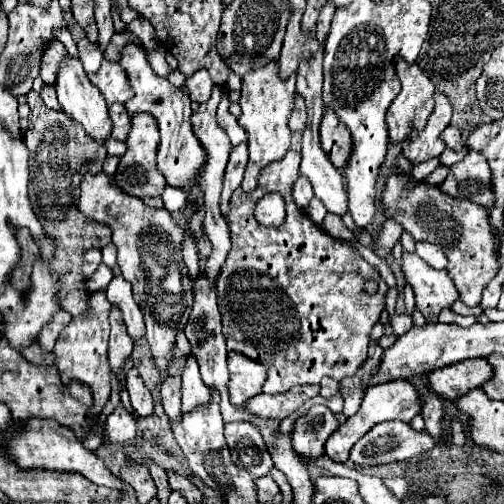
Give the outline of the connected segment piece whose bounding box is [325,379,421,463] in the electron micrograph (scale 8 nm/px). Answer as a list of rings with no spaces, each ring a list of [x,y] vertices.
[[[393,379],[389,383],[379,383],[379,385],[371,385],[367,387],[365,391],[365,397],[363,397],[363,403],[359,407],[359,411],[351,417],[347,417],[347,421],[343,425],[337,427],[337,431],[329,437],[329,441],[325,443],[325,453],[335,461],[335,463],[345,463],[347,457],[349,457],[349,451],[351,447],[377,423],[381,421],[391,421],[391,419],[397,419],[397,421],[403,421],[403,423],[409,423],[421,409],[421,399],[417,395],[417,391],[411,387],[411,383],[407,379]]]

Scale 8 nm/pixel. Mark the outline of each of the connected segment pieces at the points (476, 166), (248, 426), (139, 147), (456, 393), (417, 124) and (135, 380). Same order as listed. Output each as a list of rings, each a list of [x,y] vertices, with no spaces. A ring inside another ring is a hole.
[[[470,150],[463,161],[455,163],[439,189],[455,199],[469,199],[483,207],[493,205],[491,171],[485,157],[477,151]]]
[[[227,423],[225,425],[225,439],[237,467],[243,467],[253,477],[269,475],[273,461],[271,453],[253,423]]]
[[[133,113],[131,115],[131,131],[127,137],[127,151],[119,161],[119,167],[115,171],[115,183],[129,195],[135,197],[157,197],[165,189],[165,177],[159,173],[157,163],[155,163],[155,153],[159,145],[159,131],[157,131],[157,121],[149,113]]]
[[[477,357],[429,373],[429,385],[441,399],[455,401],[469,393],[469,389],[479,389],[489,377],[493,377],[493,365],[489,365],[487,359]]]
[[[397,63],[397,75],[401,79],[401,93],[387,109],[387,131],[393,143],[403,143],[413,131],[421,131],[433,111],[433,83],[417,67],[417,63]]]
[[[133,367],[133,369],[127,373],[127,391],[129,391],[131,405],[133,405],[133,409],[135,409],[137,415],[145,417],[145,415],[151,415],[151,413],[153,413],[151,393],[149,393],[149,389],[143,385],[143,379],[139,377],[137,367]]]

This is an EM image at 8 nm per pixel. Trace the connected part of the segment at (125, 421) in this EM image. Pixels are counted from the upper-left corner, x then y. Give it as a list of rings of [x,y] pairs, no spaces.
[[[117,405],[117,409],[107,417],[105,421],[105,443],[111,443],[111,445],[121,445],[129,439],[135,437],[135,431],[137,431],[137,421],[135,417],[131,417],[123,405]]]

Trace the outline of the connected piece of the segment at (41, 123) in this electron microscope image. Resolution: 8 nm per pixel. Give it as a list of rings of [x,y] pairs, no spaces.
[[[37,91],[27,93],[27,103],[31,107],[29,113],[29,129],[25,131],[25,145],[29,149],[29,197],[31,205],[41,219],[45,231],[49,235],[57,237],[59,249],[53,259],[53,271],[59,273],[63,281],[63,289],[59,293],[61,307],[71,313],[73,317],[81,315],[89,307],[89,291],[87,291],[87,279],[81,273],[81,261],[83,253],[89,249],[103,249],[111,243],[111,229],[107,225],[101,225],[93,221],[91,217],[85,217],[77,209],[79,201],[79,183],[81,177],[91,171],[99,173],[101,165],[107,157],[107,151],[103,145],[97,145],[77,121],[73,121],[65,111],[55,111],[45,107],[43,99]]]

